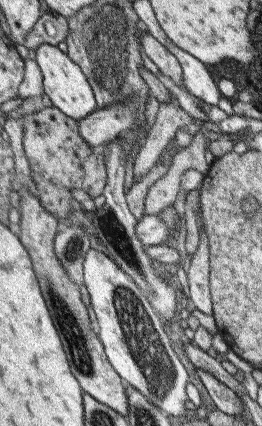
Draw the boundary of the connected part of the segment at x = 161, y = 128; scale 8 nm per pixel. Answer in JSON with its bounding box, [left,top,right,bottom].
[132,95,194,179]

